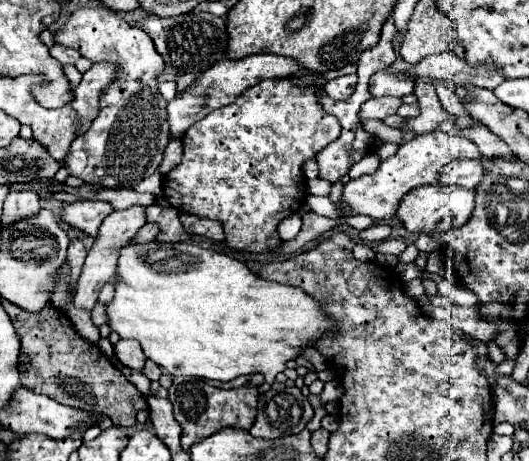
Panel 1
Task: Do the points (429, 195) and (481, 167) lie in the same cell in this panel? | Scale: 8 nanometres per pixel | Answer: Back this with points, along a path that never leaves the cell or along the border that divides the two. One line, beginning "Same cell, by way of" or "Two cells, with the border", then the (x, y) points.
Two cells, with the border (439, 183), (446, 184), (449, 186), (453, 185), (468, 189), (475, 189)

